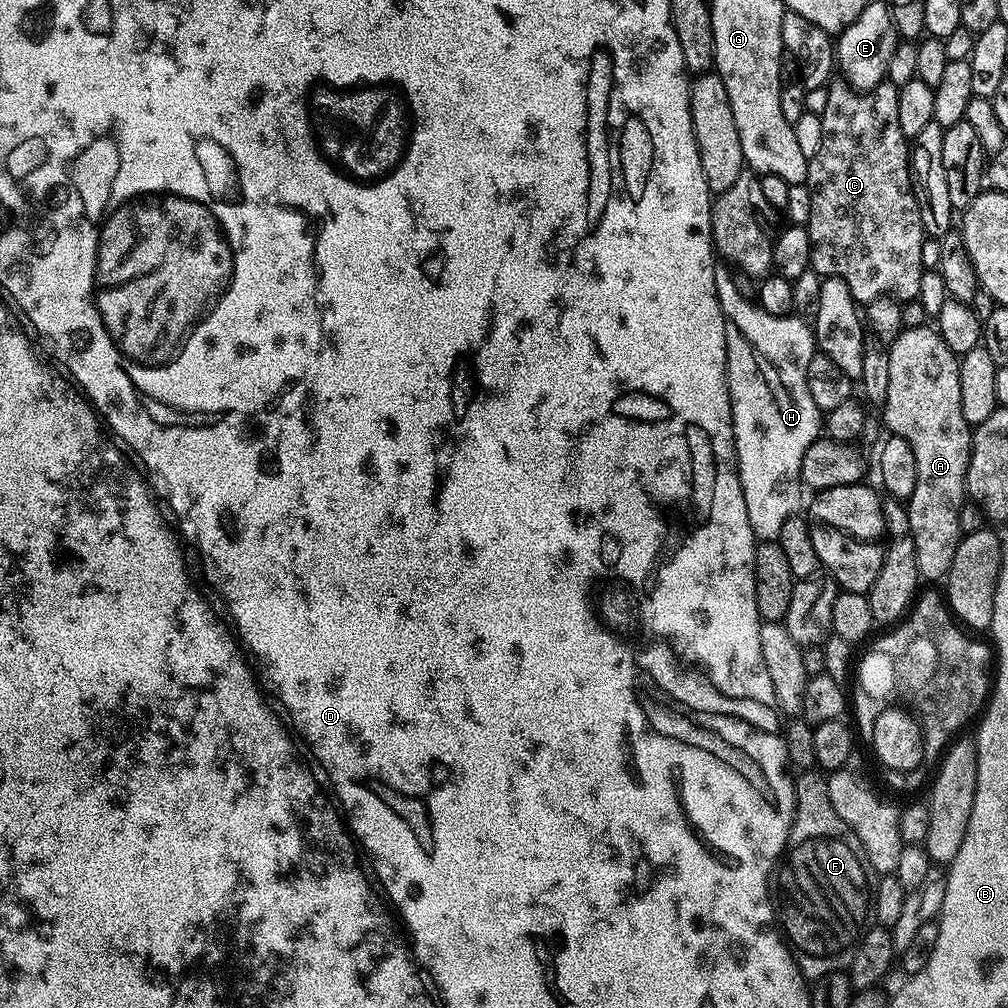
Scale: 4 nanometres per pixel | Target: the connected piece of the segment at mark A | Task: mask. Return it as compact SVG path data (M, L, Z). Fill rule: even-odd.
M932 326L904 328L890 344L887 354L890 358L890 386L882 405L882 424L891 435L910 442L914 462L918 462L918 482L914 494L906 501L908 532L914 538L914 558L925 581L943 581L950 570L950 562L954 562L954 550L958 550L962 535L960 511L966 503L966 474L972 453L973 425L968 424L962 415L962 386L958 386L960 362L957 353L946 346L939 331Z

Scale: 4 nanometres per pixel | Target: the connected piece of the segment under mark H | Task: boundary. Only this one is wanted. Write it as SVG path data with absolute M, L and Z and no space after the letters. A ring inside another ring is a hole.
M717 267L714 282L726 324L728 393L732 403L732 429L736 439L736 473L740 476L746 510L750 514L750 526L757 541L776 542L780 538L782 522L801 511L802 458L809 446L822 436L822 413L814 398L810 398L810 386L806 382L810 358L817 355L818 349L813 329L807 319L795 314L766 314L759 303L743 300L734 290L732 275L727 267Z

